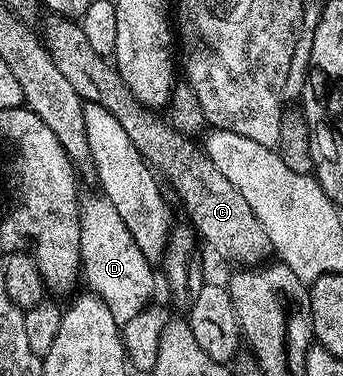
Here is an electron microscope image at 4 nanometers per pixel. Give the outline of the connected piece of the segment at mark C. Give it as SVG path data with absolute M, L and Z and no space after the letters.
M48 16L48 21L41 30L41 40L47 46L47 53L57 63L57 71L65 75L65 80L77 91L83 102L101 103L121 123L121 128L133 139L133 147L141 151L147 164L155 170L160 178L171 180L183 209L187 212L190 228L211 249L216 249L227 261L236 261L239 267L254 267L268 260L272 252L265 227L253 215L253 207L245 203L241 191L213 167L202 148L192 138L184 137L171 126L170 120L158 117L154 108L142 105L125 87L121 75L112 62L102 57L89 43L82 24L65 17Z

